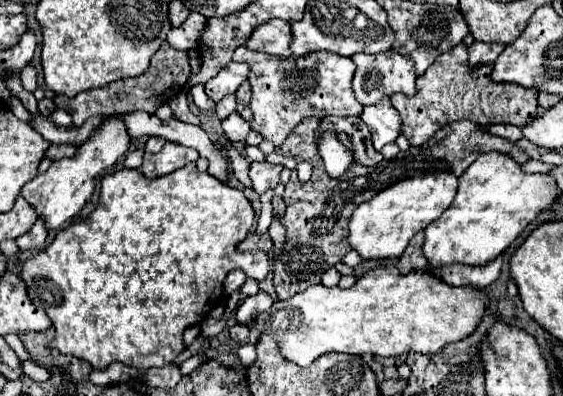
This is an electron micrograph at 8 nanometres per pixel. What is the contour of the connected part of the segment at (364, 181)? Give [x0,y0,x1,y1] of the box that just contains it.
[273,120,529,300]

